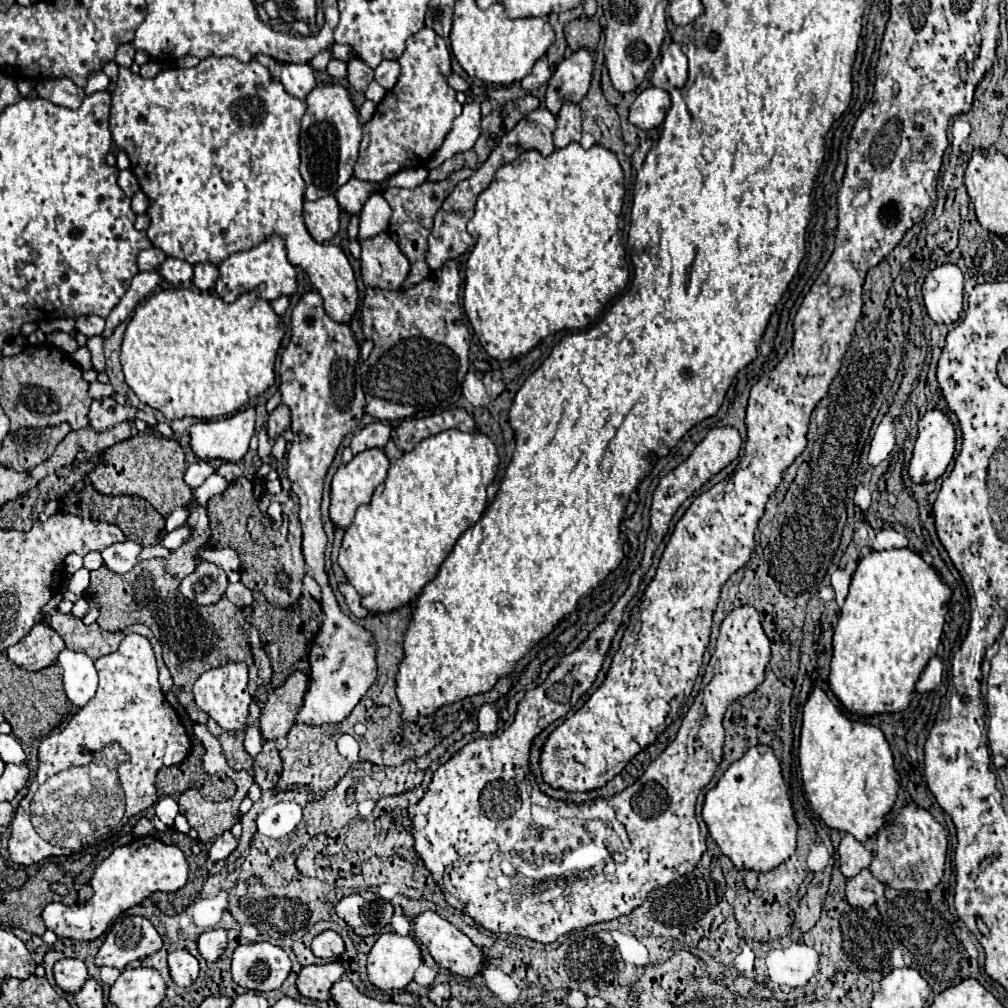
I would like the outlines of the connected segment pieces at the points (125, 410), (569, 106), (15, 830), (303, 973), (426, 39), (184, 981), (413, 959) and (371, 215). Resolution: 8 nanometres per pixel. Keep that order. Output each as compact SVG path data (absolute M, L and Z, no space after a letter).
M102 398L102 400L92 400L92 406L90 406L90 426L94 430L106 430L106 426L114 426L122 420L130 420L130 416L134 414L136 418L136 412L132 412L132 406L124 404L120 406L114 398Z
M564 102L556 116L558 128L554 132L554 146L564 148L570 142L580 142L582 136L582 118L580 118L580 104Z
M18 804L10 828L12 834L8 840L8 852L10 860L16 864L30 866L48 856L69 856L72 853L71 850L52 846L34 832L34 826L30 824L30 808L26 808L26 804Z
M330 962L324 966L302 966L296 988L302 996L312 1000L330 1000L330 988L344 974L340 962Z
M422 28L406 40L406 52L398 58L400 78L378 104L372 120L364 124L360 158L354 164L354 178L382 184L404 168L426 166L448 136L454 118L462 112L456 90L448 84L452 54L444 38L432 28Z
M174 950L168 956L170 976L178 986L190 986L198 978L198 960L186 950Z
M382 934L366 962L368 980L380 990L398 990L412 982L422 956L412 936Z
M372 194L360 212L360 234L358 234L358 238L366 240L366 238L378 236L378 232L386 232L388 220L390 220L390 204L386 204L382 194Z

